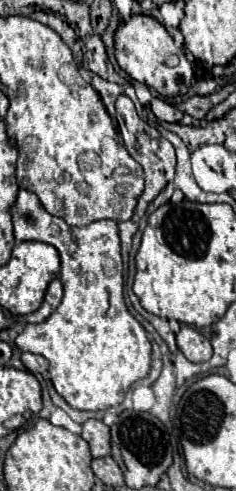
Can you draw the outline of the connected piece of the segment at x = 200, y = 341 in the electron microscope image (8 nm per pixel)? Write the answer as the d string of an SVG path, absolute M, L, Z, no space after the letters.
M182 326L180 332L176 334L176 344L180 352L194 364L206 362L212 356L212 346L206 336L202 336L196 328Z

